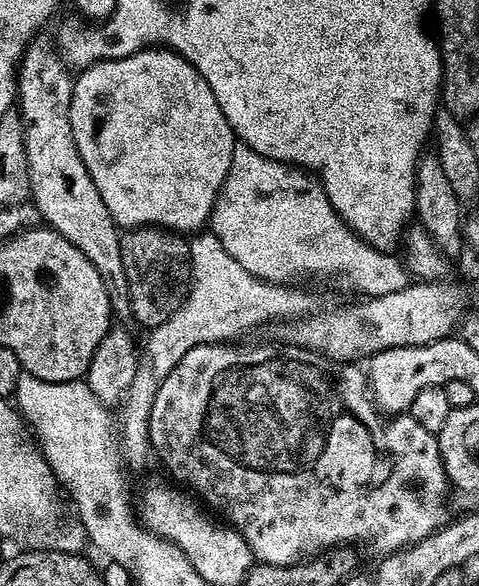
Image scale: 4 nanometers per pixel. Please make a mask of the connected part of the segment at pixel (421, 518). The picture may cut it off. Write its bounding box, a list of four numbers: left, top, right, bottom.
[150,342,448,566]

